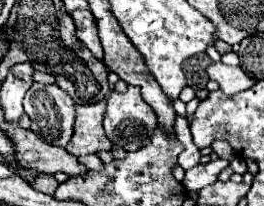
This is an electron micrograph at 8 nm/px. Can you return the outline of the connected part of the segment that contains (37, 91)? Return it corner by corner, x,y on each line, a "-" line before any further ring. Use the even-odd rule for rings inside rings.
33,83
23,99
25,113
31,117
31,131
43,141
65,147
71,139
75,103
59,85

